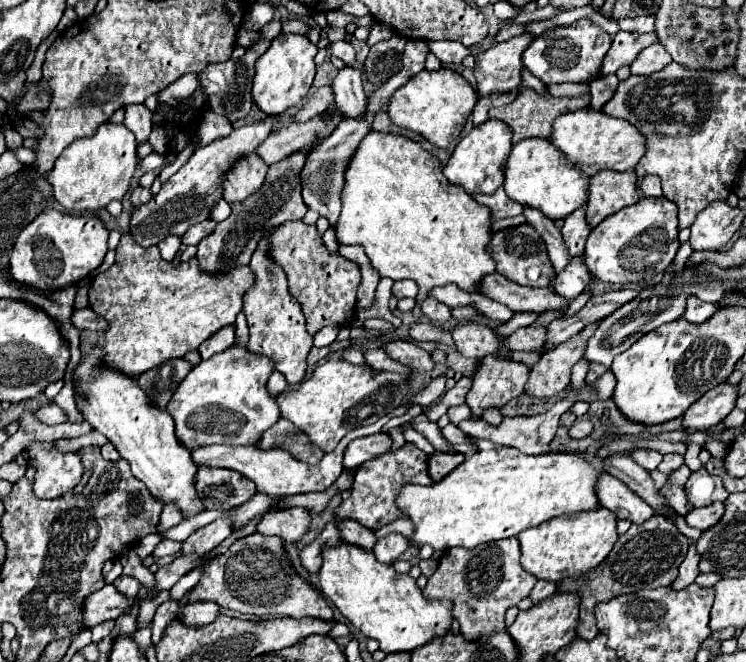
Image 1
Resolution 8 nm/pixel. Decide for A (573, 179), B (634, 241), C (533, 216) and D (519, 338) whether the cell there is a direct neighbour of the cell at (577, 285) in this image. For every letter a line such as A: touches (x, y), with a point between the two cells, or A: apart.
A: apart
B: touches (586, 265)
C: touches (566, 266)
D: apart

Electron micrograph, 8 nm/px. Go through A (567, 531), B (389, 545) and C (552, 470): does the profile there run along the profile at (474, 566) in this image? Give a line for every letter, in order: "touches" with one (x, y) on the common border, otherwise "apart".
A: touches (520, 562)
B: apart
C: touches (479, 544)

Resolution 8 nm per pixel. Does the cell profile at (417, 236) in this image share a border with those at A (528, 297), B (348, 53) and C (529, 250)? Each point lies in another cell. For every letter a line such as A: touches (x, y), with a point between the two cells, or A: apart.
A: touches (482, 279)
B: apart
C: touches (491, 253)

